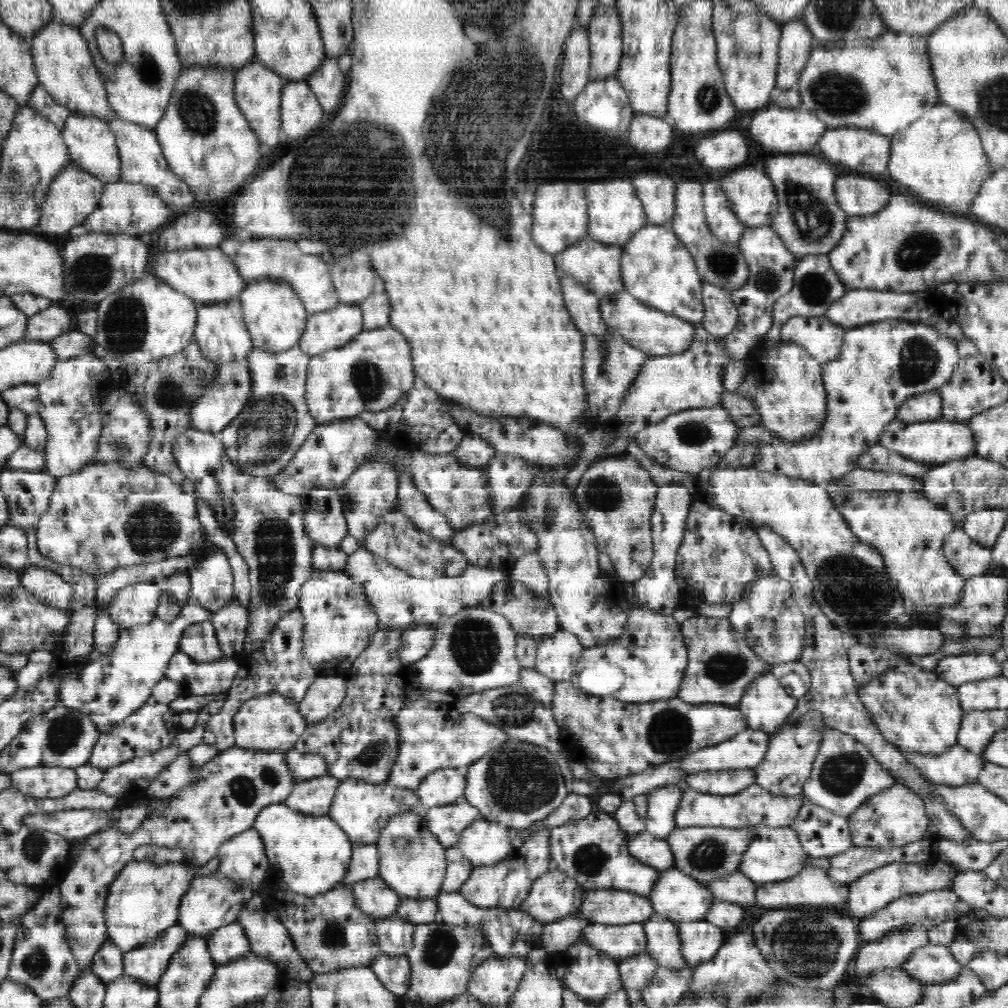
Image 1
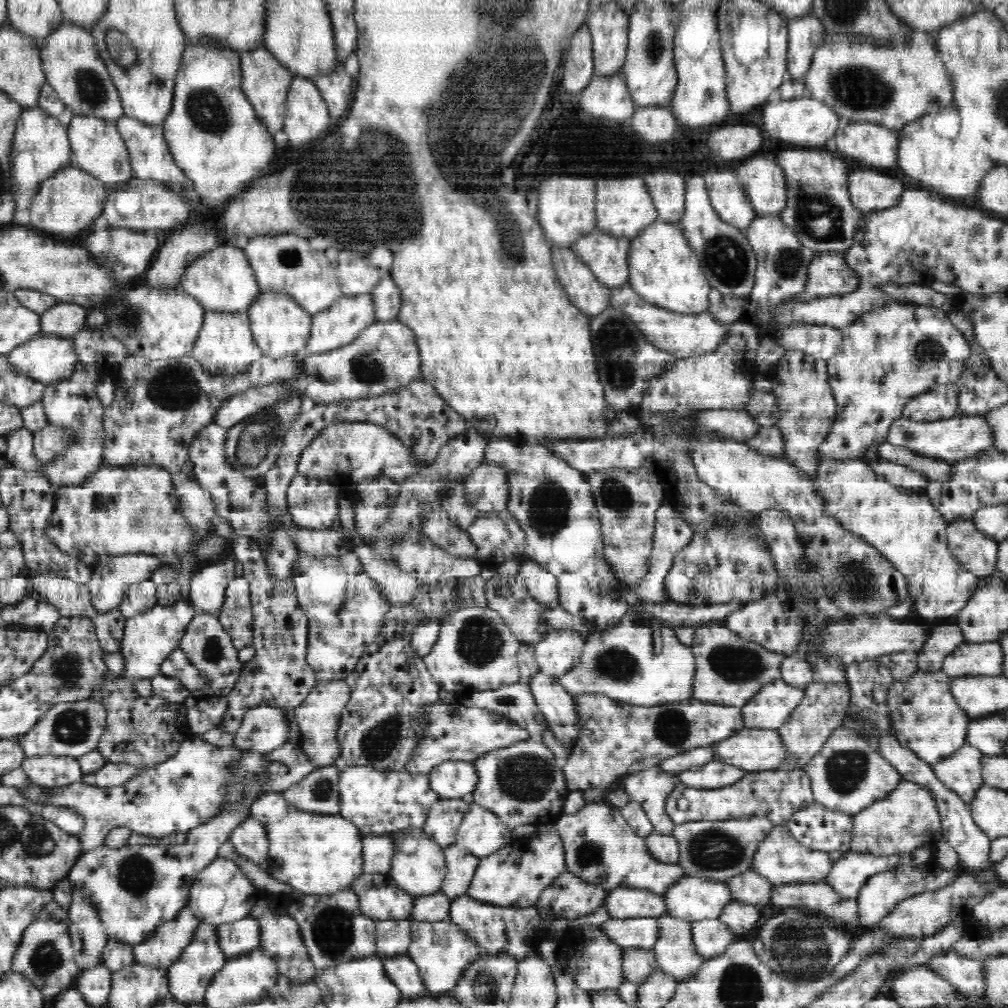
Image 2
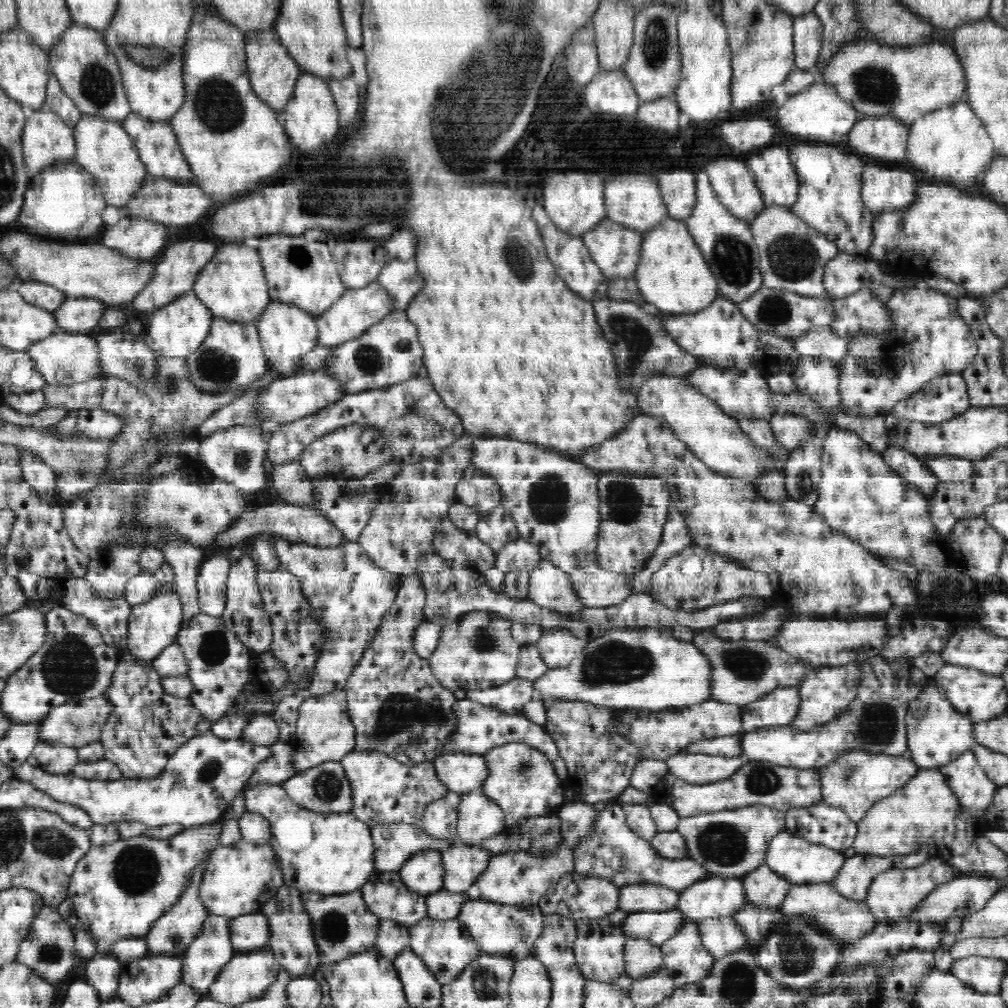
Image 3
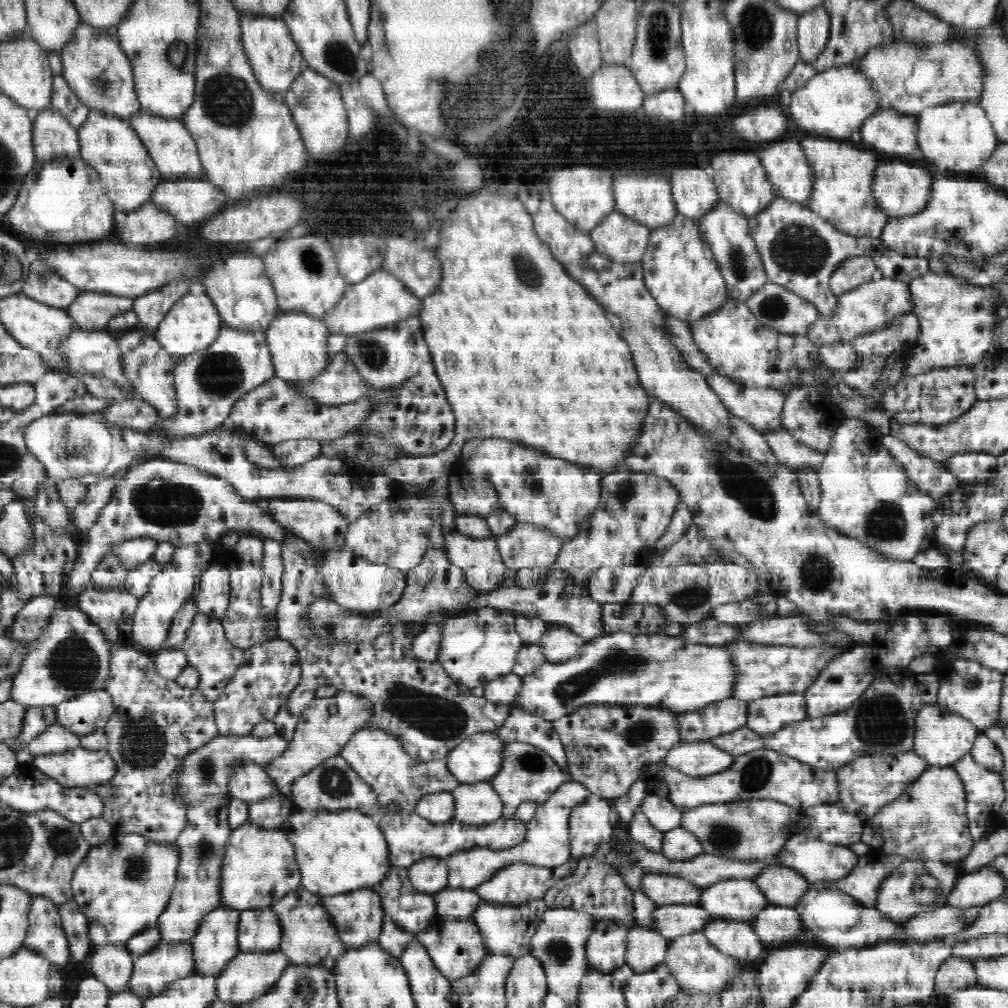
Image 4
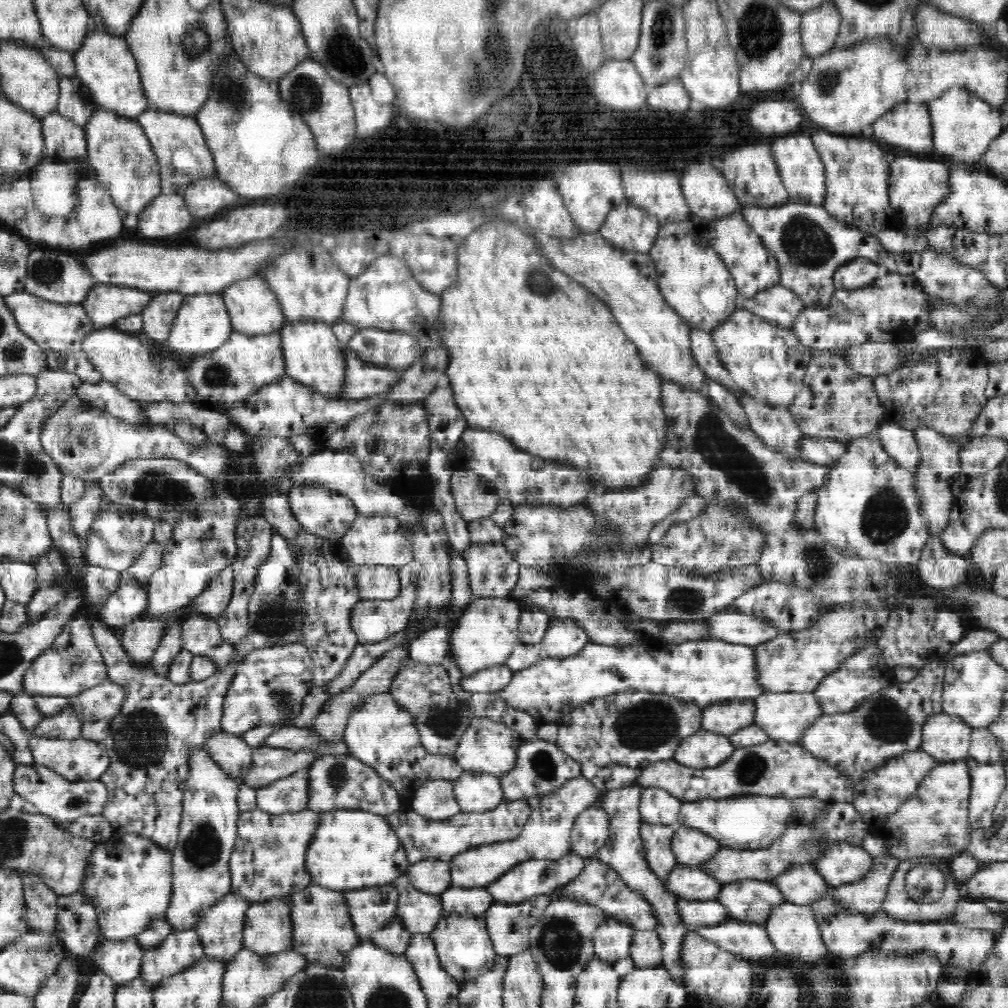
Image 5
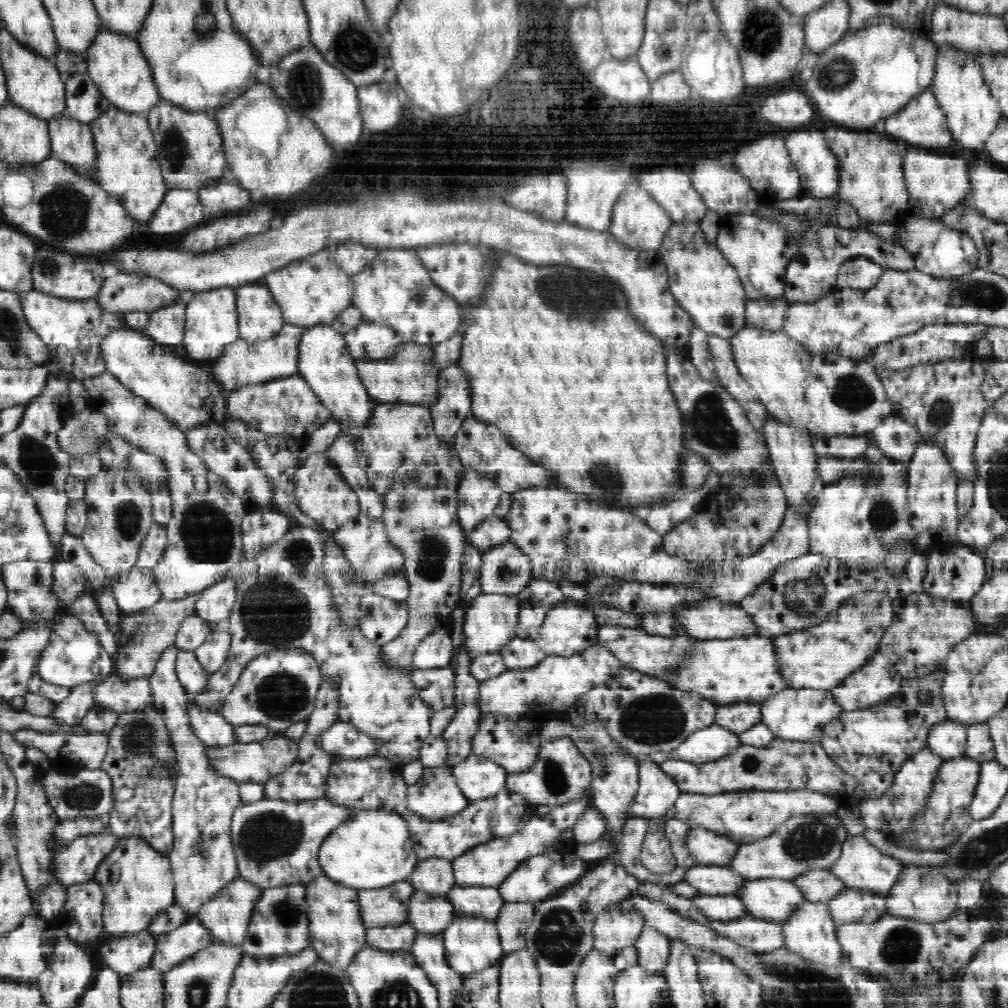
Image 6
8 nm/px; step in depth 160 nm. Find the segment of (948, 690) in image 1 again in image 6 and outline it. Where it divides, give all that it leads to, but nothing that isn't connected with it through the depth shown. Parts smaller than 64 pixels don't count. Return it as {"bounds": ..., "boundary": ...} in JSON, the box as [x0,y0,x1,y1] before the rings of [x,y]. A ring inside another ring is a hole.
{"bounds":[927,720,967,760],"boundary":[[[944,720],[934,726],[927,738],[927,748],[944,760],[966,756],[967,725]]]}

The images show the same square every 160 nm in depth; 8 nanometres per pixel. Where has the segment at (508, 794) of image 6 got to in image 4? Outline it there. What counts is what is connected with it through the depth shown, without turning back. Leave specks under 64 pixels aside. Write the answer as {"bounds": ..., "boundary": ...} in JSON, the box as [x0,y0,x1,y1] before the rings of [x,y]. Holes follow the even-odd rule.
{"bounds":[377,810,528,870],"boundary":[[[398,810],[398,812],[388,812],[377,820],[388,845],[391,866],[406,870],[411,864],[428,857],[445,859],[451,854],[476,847],[506,850],[506,848],[518,846],[524,840],[528,828],[527,823],[516,816],[512,816],[512,818],[500,816],[496,822],[488,822],[482,826],[464,824],[456,819],[442,824],[434,824],[416,812],[408,814]]]}

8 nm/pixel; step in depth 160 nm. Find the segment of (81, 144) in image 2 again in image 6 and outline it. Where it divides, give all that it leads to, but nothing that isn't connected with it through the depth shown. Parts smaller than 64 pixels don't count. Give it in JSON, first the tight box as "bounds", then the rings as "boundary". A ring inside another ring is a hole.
{"bounds":[89,106,169,222],"boundary":[[[111,106],[89,125],[95,137],[96,181],[122,204],[133,219],[149,222],[169,189],[161,173],[155,140],[146,115],[129,113]],[[122,132],[136,132],[136,135],[132,140],[124,140]]]}

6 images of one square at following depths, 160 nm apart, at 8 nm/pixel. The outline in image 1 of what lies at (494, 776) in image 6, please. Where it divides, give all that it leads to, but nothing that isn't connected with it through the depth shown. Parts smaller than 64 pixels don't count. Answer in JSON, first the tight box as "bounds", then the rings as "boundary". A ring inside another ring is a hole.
{"bounds":[456,817,513,866],"boundary":[[[484,817],[465,828],[456,846],[472,863],[478,866],[490,866],[502,862],[513,849],[513,830],[507,826],[490,822]]]}

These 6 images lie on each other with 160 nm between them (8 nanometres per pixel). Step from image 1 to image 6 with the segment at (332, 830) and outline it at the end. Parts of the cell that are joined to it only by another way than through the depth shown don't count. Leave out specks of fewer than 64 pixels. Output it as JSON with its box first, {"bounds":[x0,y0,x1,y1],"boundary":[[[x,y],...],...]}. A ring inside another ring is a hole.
{"bounds":[185,692,420,890],"boundary":[[[186,692],[185,704],[190,727],[206,746],[222,748],[238,742],[236,736],[233,736],[233,724],[230,724],[222,714],[200,707],[198,702],[195,702],[194,693]],[[356,810],[326,837],[318,859],[328,878],[358,890],[382,889],[407,881],[420,861],[406,819],[400,813],[386,810]]]}

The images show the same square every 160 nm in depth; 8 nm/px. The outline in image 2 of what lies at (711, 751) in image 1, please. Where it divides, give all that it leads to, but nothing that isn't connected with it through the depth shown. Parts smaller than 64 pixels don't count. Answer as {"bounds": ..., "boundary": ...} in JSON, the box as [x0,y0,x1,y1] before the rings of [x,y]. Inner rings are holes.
{"bounds":[714,727,787,771],"boundary":[[[744,727],[726,740],[714,744],[714,761],[751,771],[778,768],[787,759],[777,730]]]}

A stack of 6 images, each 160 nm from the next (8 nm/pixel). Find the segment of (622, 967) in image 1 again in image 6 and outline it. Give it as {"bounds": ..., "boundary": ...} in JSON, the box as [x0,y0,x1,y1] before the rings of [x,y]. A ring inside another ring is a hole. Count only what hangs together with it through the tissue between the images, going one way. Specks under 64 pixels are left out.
{"bounds":[633,924,673,974],"boundary":[[[646,924],[633,945],[638,951],[638,965],[643,966],[650,974],[662,974],[671,957],[672,945],[673,942],[666,935]]]}

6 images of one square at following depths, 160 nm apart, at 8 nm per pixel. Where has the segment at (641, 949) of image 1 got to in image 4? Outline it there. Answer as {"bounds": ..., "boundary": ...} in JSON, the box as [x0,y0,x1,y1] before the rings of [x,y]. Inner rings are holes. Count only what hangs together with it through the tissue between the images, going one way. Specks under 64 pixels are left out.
{"bounds":[650,904,714,940],"boundary":[[[698,904],[663,905],[654,910],[650,928],[666,940],[700,932],[714,919]]]}

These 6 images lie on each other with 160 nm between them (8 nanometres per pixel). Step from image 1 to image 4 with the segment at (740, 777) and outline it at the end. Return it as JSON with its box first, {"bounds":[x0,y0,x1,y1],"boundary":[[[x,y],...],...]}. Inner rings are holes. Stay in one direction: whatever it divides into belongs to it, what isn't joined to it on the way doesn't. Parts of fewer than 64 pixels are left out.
{"bounds":[663,740,734,778],"boundary":[[[709,740],[680,742],[673,746],[663,760],[668,766],[698,778],[726,770],[732,766],[734,756],[714,746]]]}

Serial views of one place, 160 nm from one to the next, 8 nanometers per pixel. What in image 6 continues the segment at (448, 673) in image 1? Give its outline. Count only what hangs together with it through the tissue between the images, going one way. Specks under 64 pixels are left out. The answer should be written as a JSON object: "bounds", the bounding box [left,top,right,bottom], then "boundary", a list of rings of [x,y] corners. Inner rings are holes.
{"bounds":[462,594,520,660],"boundary":[[[480,594],[471,602],[462,616],[462,634],[466,637],[466,649],[471,660],[482,654],[499,653],[500,648],[517,636],[520,602],[517,595]]]}

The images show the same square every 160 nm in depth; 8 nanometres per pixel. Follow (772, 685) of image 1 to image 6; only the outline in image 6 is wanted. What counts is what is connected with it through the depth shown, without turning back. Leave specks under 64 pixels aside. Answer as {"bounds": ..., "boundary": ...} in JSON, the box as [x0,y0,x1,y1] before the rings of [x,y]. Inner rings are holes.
{"bounds":[759,688,842,743],"boundary":[[[784,688],[778,694],[768,697],[759,703],[761,708],[761,722],[785,741],[800,741],[818,743],[833,729],[834,722],[839,720],[842,706],[828,689],[814,688]]]}

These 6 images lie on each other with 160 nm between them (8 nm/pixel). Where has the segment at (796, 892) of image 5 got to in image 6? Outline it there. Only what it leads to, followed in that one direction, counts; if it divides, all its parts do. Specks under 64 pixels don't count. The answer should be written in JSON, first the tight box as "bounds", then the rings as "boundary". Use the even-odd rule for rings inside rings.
{"bounds":[791,869,847,903],"boundary":[[[828,869],[812,870],[791,880],[807,896],[807,902],[820,903],[832,901],[847,889],[839,876]]]}

